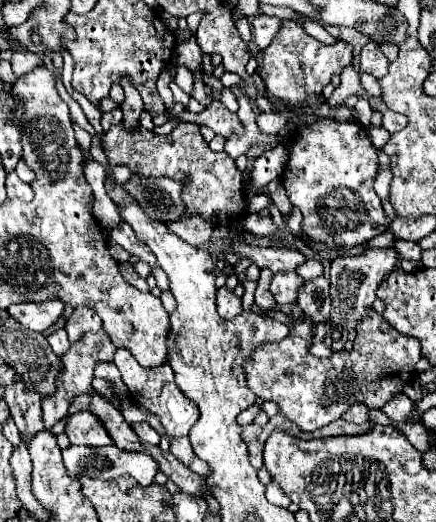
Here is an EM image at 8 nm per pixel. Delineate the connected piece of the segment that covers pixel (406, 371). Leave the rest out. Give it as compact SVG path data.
M368 307L358 321L352 351L342 349L330 357L314 357L310 353L312 339L314 323L310 317L292 321L288 337L258 345L244 365L246 385L256 397L278 403L280 411L302 431L316 431L340 419L356 403L364 403L368 409L382 409L416 377L414 365L420 361L420 343L398 333L374 307Z

